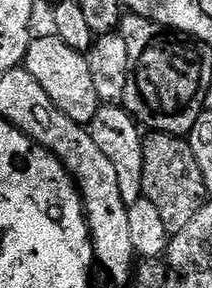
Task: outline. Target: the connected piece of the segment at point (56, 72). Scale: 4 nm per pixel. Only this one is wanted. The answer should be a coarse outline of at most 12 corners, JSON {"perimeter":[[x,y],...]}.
{"perimeter":[[35,37],[24,69],[89,127],[100,103],[86,54]]}

